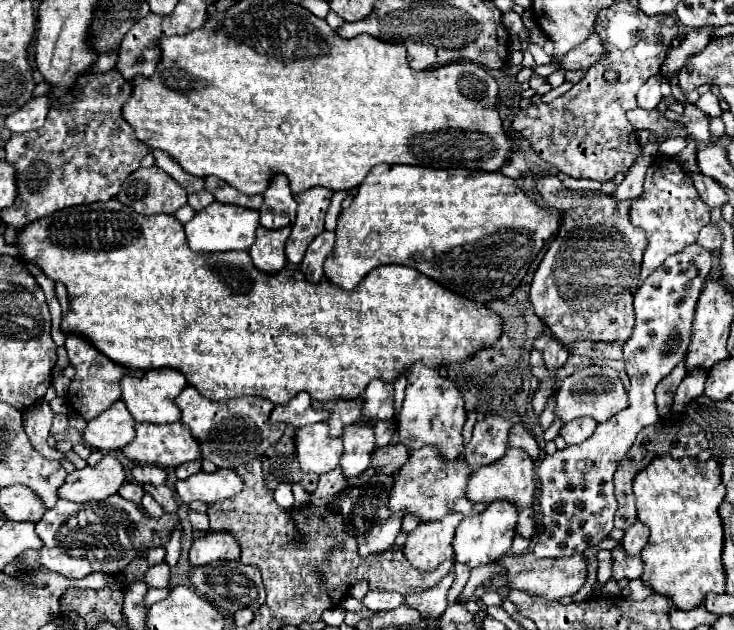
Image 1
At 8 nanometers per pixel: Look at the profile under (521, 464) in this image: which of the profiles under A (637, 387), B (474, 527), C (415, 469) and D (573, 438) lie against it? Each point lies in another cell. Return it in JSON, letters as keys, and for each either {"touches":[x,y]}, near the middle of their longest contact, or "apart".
{"A":{"touches":[536,474]},"B":{"touches":[512,505]},"C":{"touches":[467,497]},"D":"apart"}

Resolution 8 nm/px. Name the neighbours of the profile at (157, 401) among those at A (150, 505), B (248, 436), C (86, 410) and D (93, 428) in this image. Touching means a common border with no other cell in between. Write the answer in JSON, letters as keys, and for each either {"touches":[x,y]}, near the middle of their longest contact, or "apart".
{"A":"apart","B":{"touches":[176,404]},"C":{"touches":[123,377]},"D":{"touches":[128,410]}}

